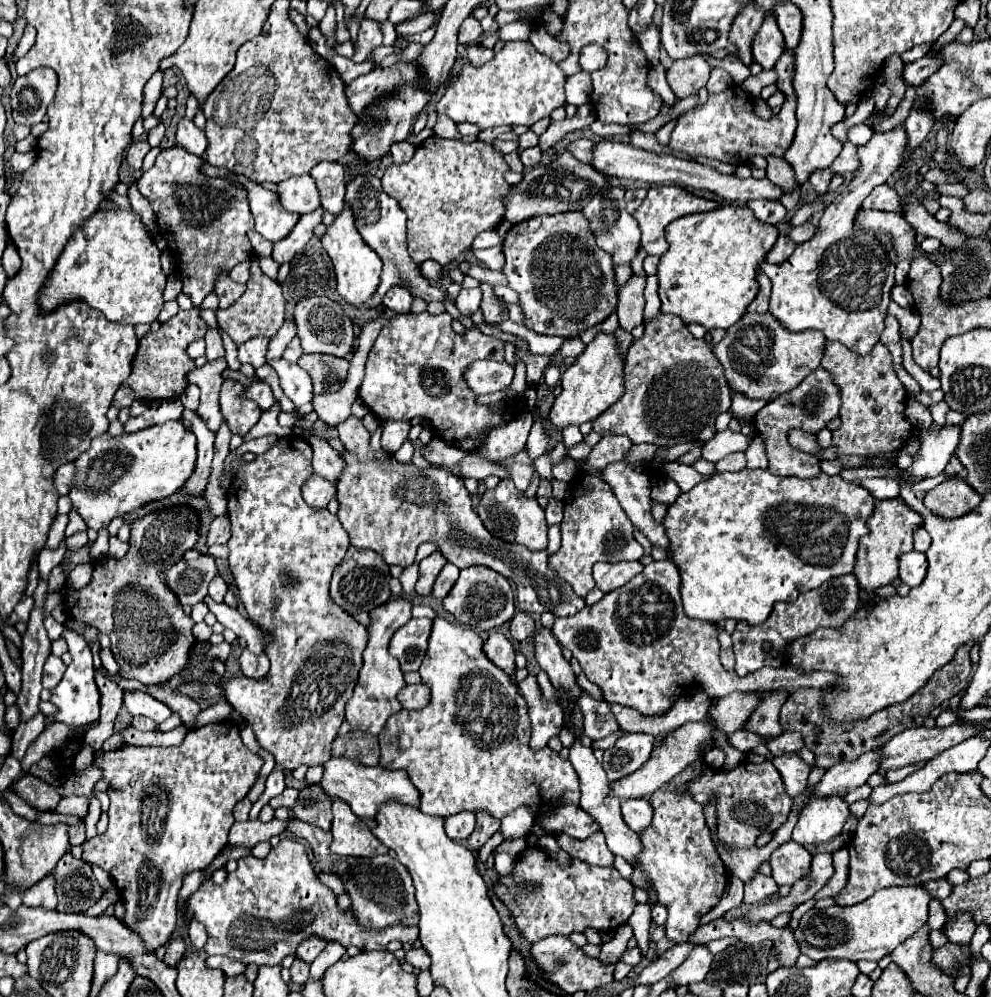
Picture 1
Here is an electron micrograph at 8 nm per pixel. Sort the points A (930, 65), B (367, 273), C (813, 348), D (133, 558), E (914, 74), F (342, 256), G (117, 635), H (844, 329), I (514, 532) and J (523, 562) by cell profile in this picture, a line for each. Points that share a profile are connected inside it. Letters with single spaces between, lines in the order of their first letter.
A E
B F
C
D G
H
I
J

